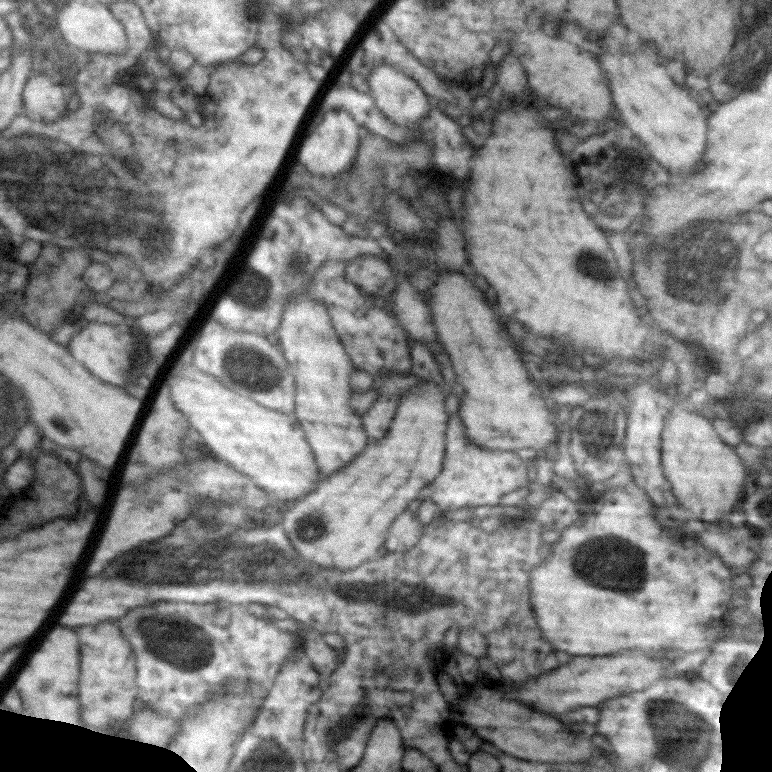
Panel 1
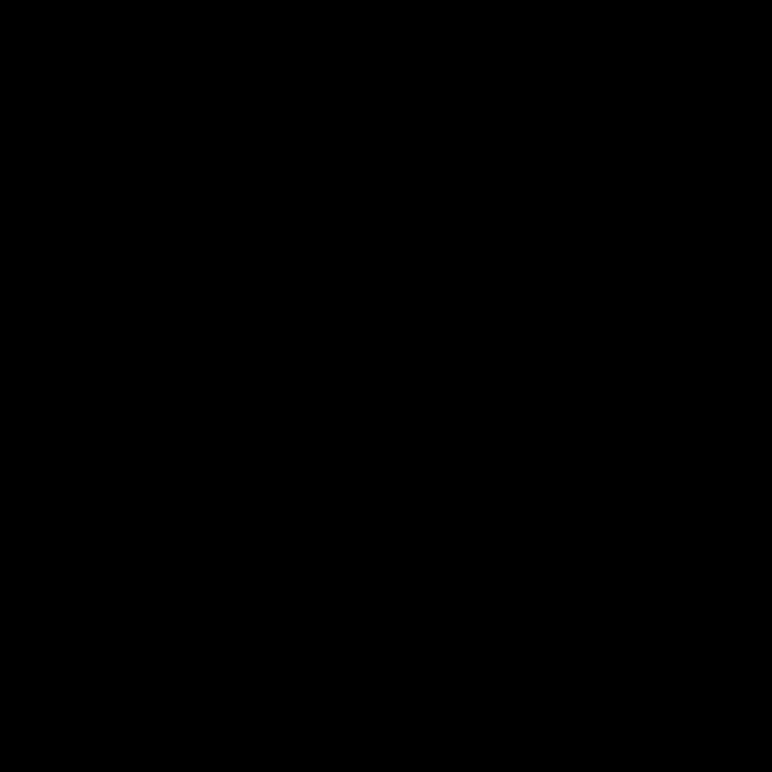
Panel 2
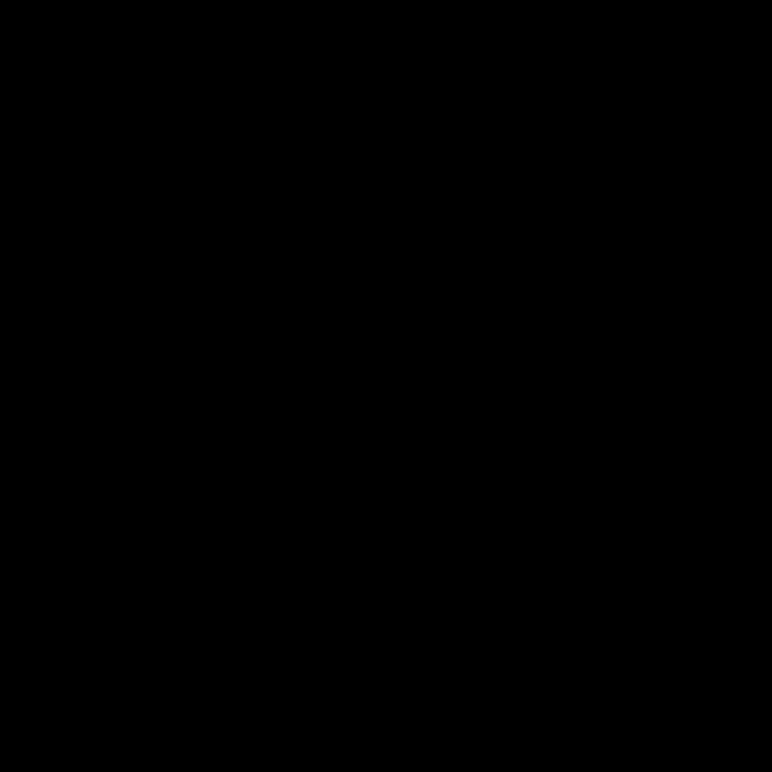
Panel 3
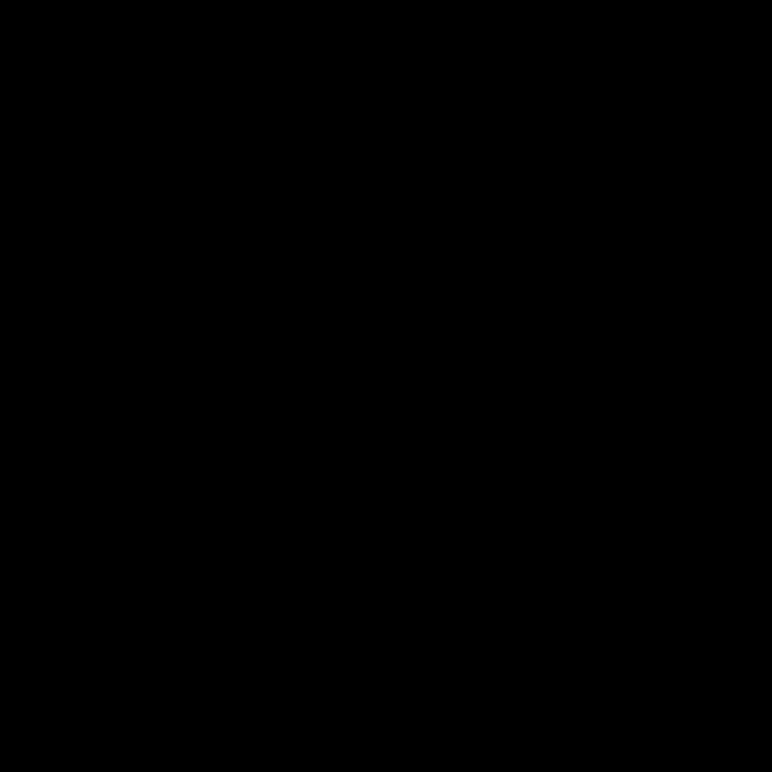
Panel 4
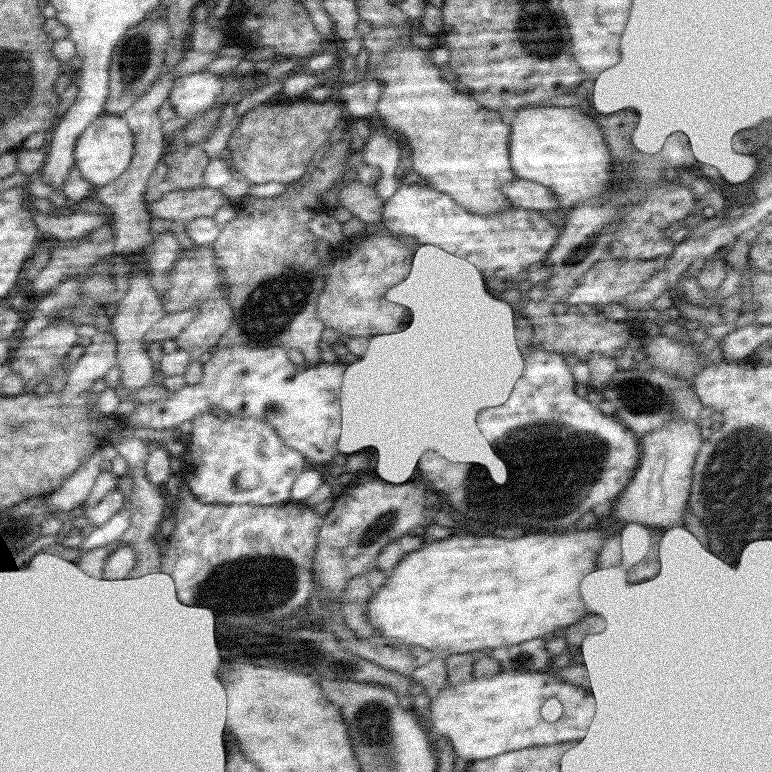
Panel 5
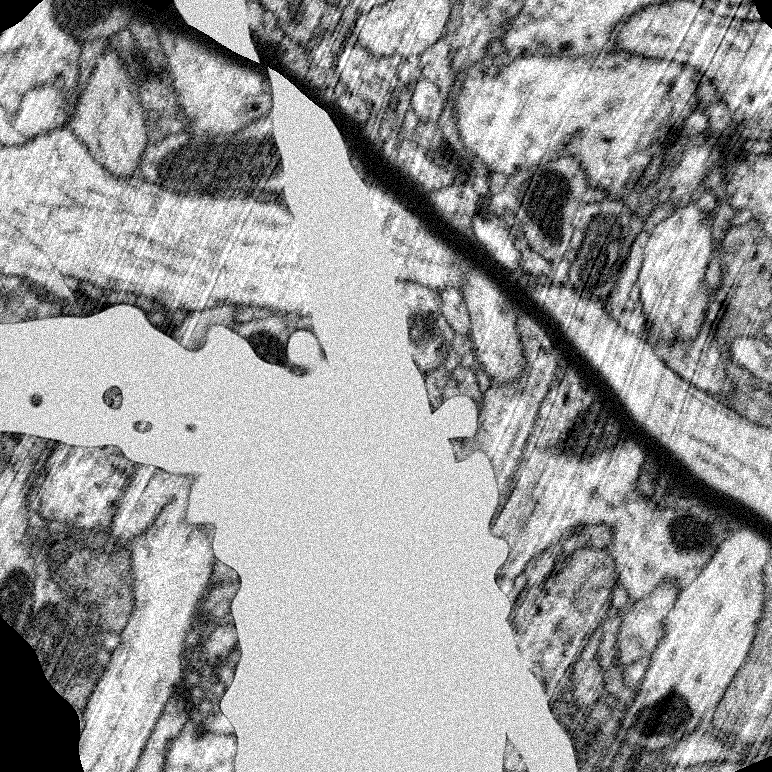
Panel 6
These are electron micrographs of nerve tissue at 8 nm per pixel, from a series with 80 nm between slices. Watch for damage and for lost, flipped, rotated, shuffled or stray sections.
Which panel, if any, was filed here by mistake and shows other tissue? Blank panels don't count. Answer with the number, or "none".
5

